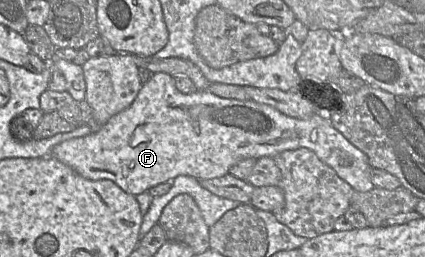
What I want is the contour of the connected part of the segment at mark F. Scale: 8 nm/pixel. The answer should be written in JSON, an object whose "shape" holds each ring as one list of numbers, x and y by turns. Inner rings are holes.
{"shape":[[160,72,153,74,149,81,143,84,128,108,112,116,95,133,59,143,53,148,51,156,86,179,108,179,126,193,137,196,158,184,173,181,179,175,191,176,198,180,217,178,228,174,230,168,243,159,258,159,264,156,273,158,286,150,307,148,315,152,323,163,334,169,354,190,372,190,374,185,370,177,373,167,367,155,334,128,329,117,324,114,326,110,322,107,309,118,298,119,251,99,222,98,207,90,184,94,177,89,171,75],[341,154,346,154,344,164,338,161]]}

